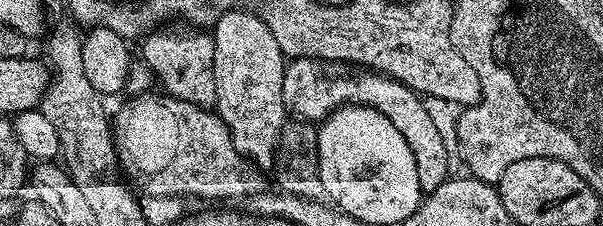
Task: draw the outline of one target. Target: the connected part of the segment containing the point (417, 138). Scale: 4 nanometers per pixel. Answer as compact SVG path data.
M290 59L286 64L284 73L284 105L291 116L307 121L321 121L327 119L333 111L347 105L371 107L388 117L396 129L404 135L404 141L408 141L408 149L412 149L412 157L416 157L416 177L420 177L420 189L424 193L436 190L451 174L451 152L444 145L440 133L436 133L436 125L432 125L432 117L428 117L425 102L415 93L411 87L396 82L381 73L358 73L362 75L329 75L326 72L327 64L316 59Z

